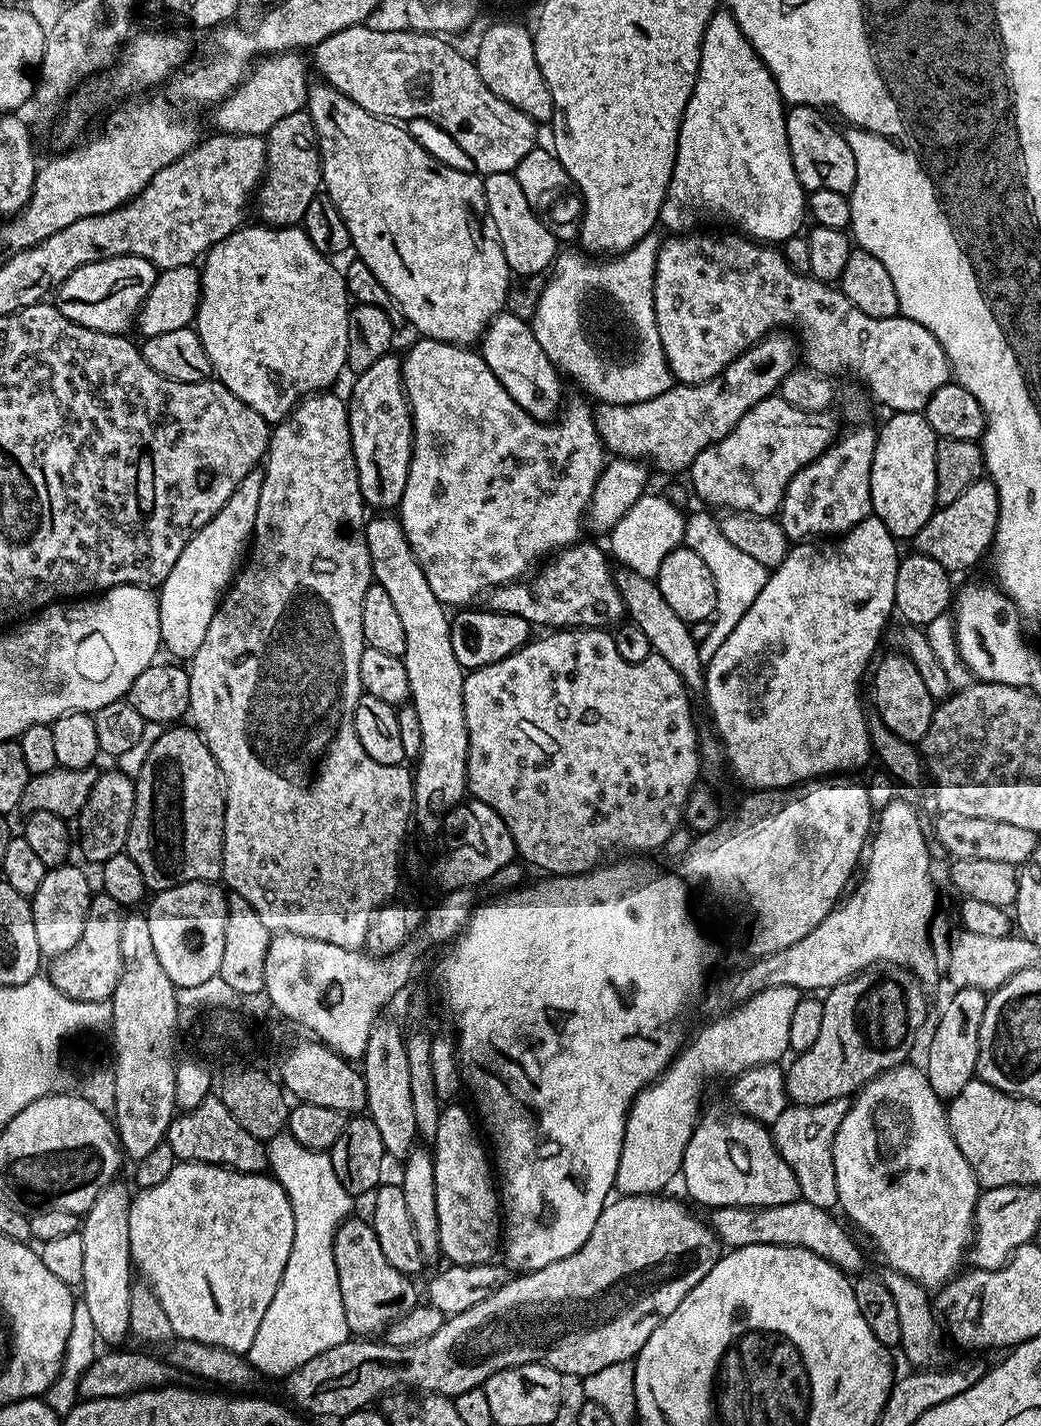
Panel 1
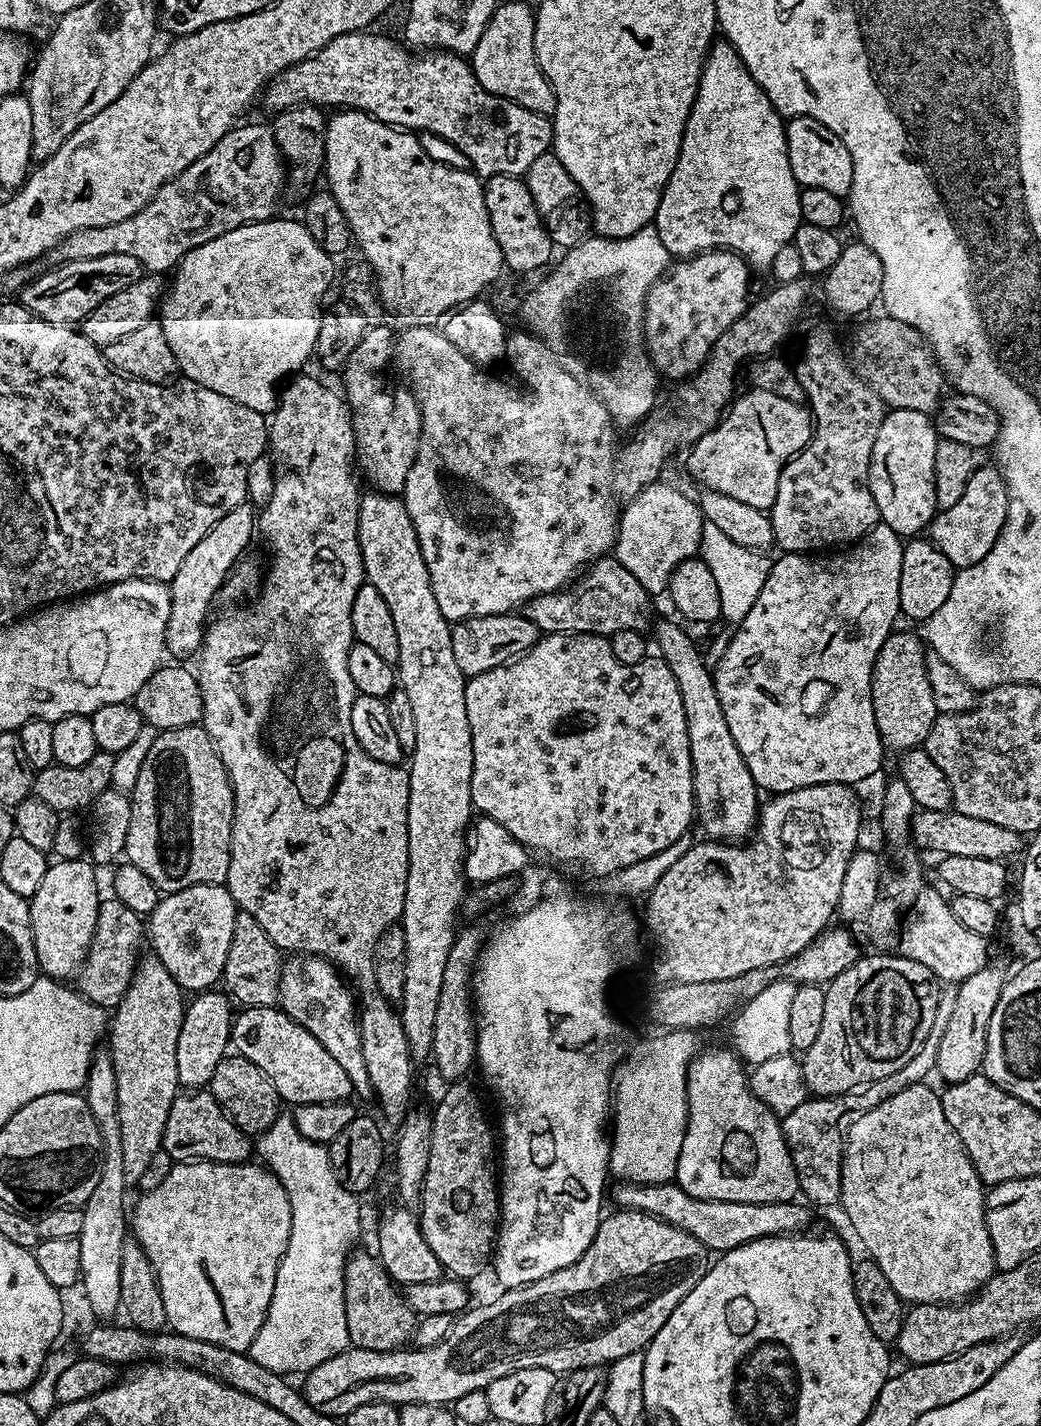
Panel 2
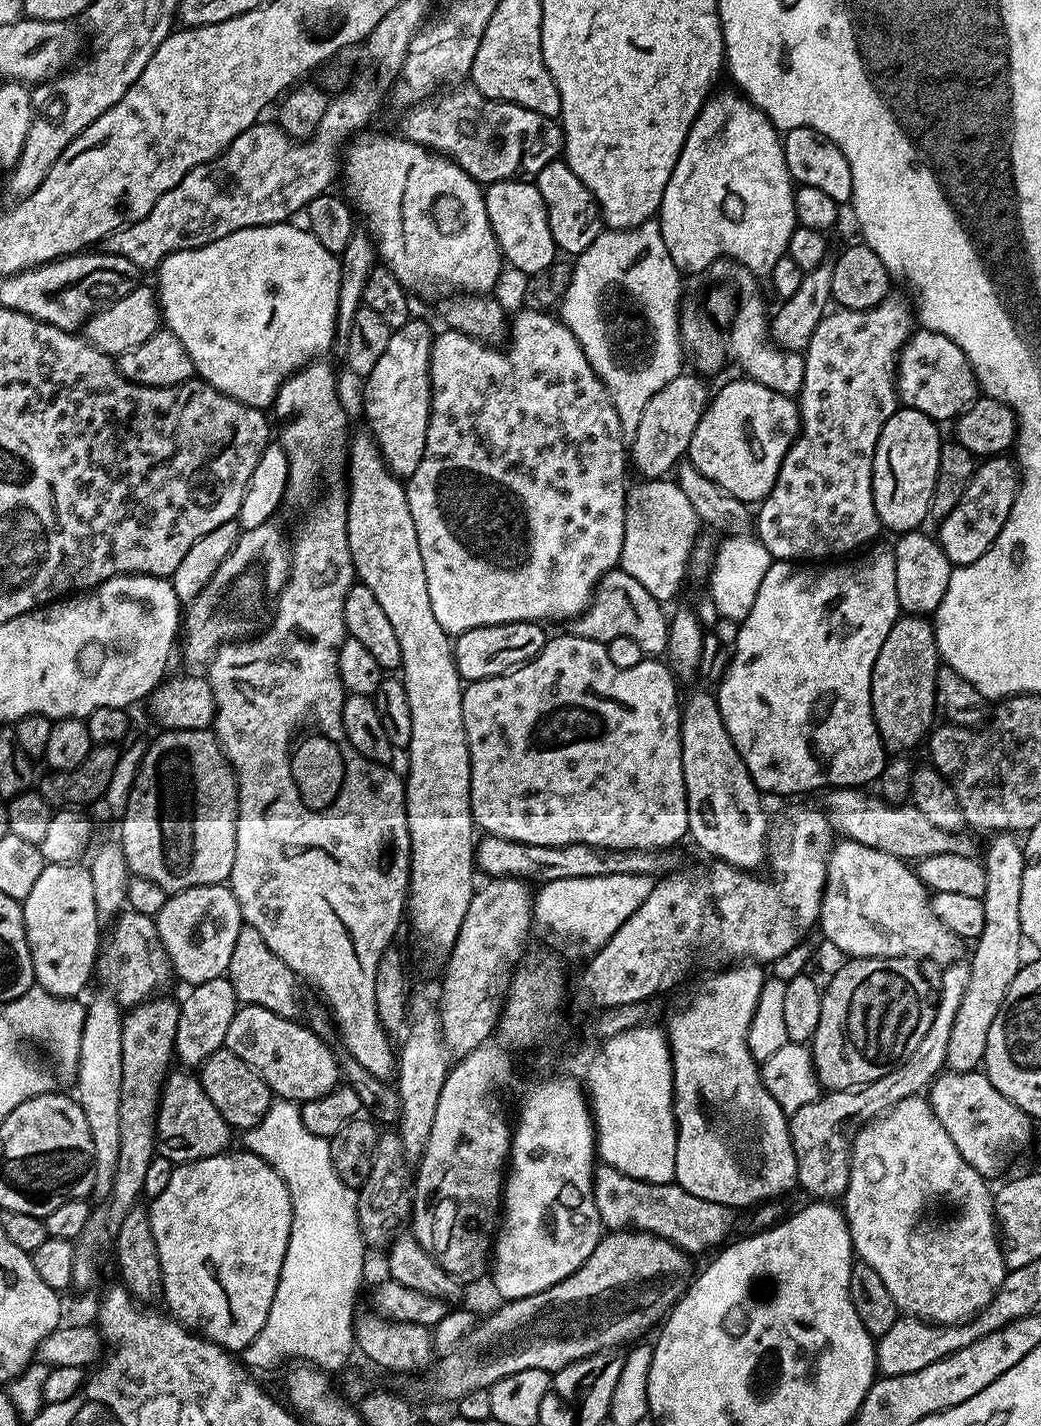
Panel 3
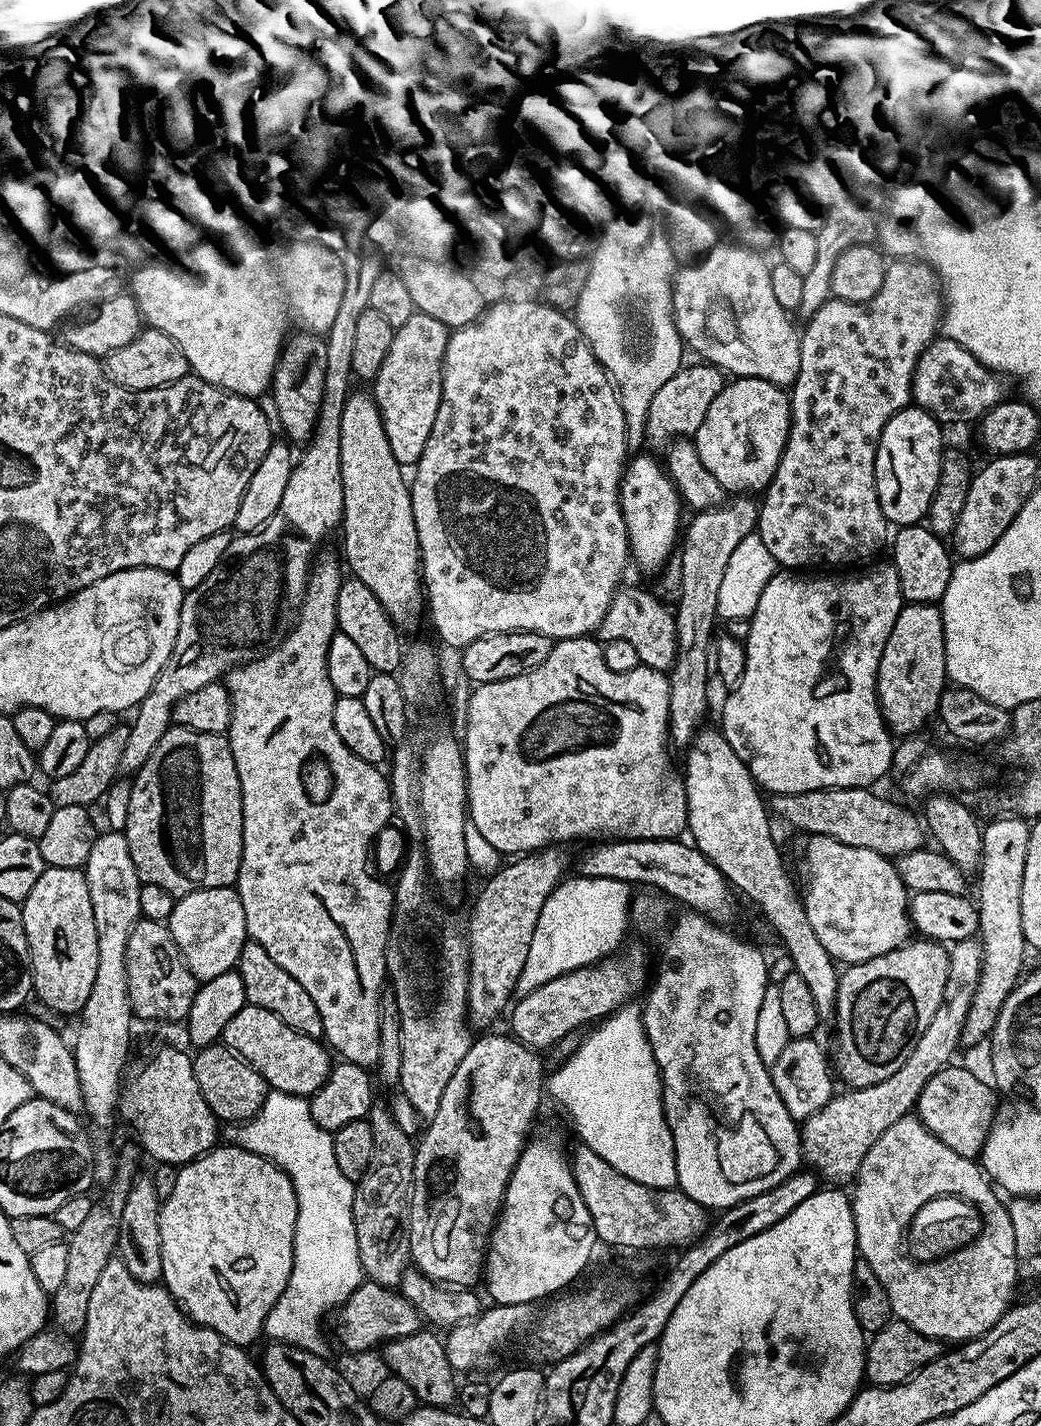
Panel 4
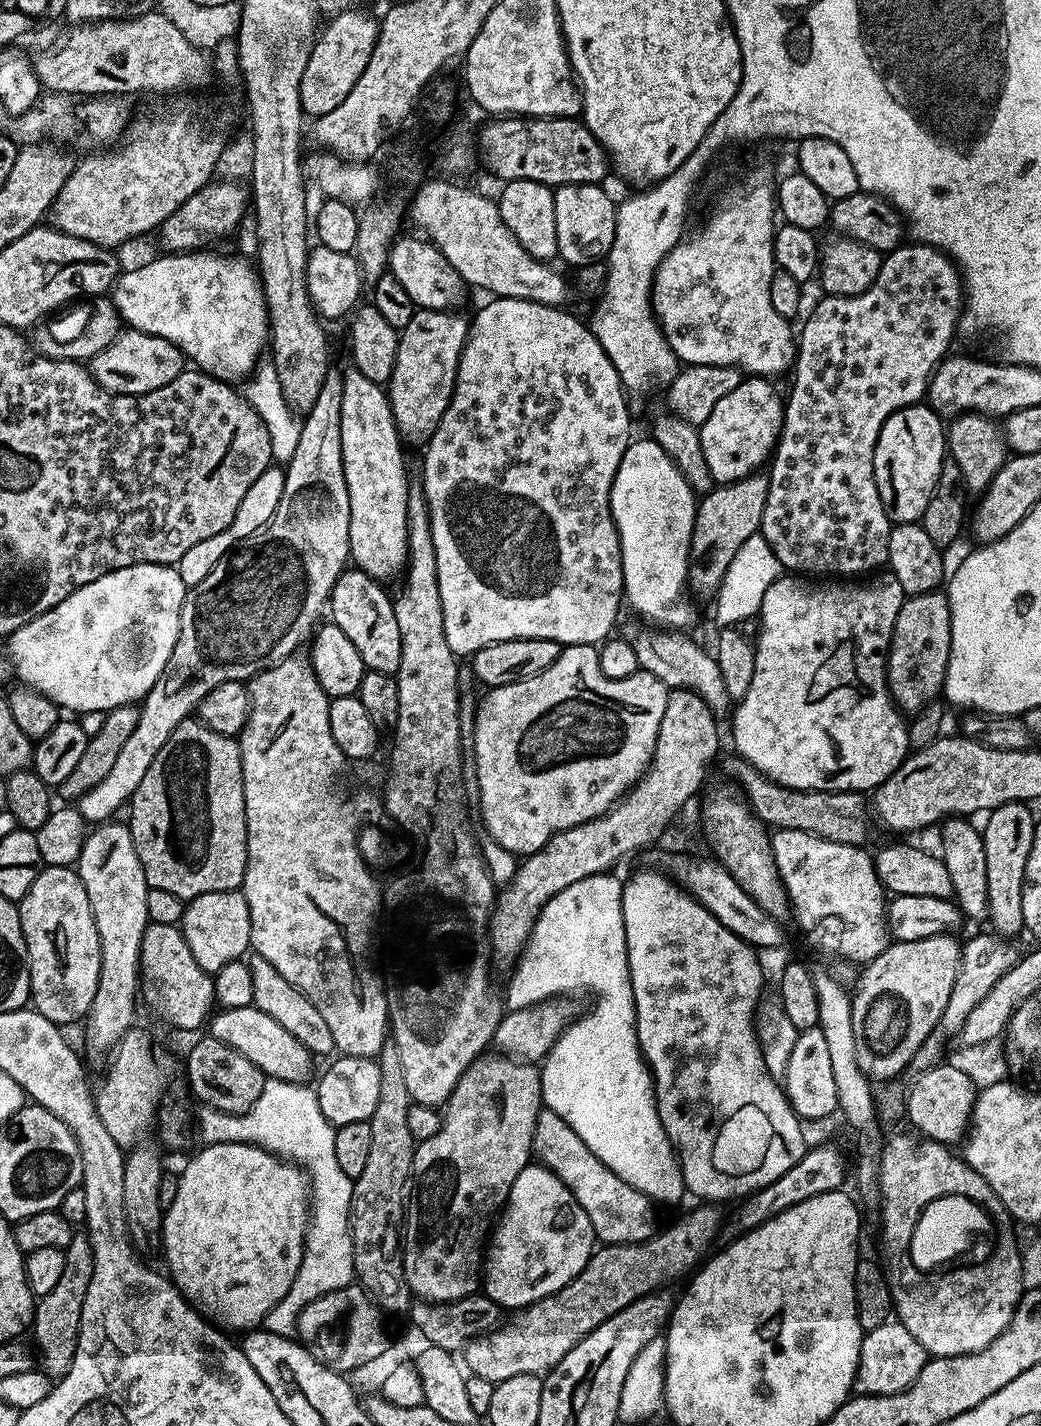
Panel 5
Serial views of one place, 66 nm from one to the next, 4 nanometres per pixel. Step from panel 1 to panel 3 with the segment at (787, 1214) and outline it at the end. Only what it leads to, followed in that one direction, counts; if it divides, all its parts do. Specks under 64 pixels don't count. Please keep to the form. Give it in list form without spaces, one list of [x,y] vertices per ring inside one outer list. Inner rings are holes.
[[[601,1163],[595,1169],[592,1189],[601,1225],[608,1230],[633,1228],[650,1232],[653,1236],[670,1241],[686,1253],[704,1252],[707,1248],[719,1249],[732,1232],[733,1213],[729,1209],[718,1202],[706,1202],[706,1198],[694,1198],[694,1194],[675,1182],[655,1184],[630,1178],[614,1166]]]

